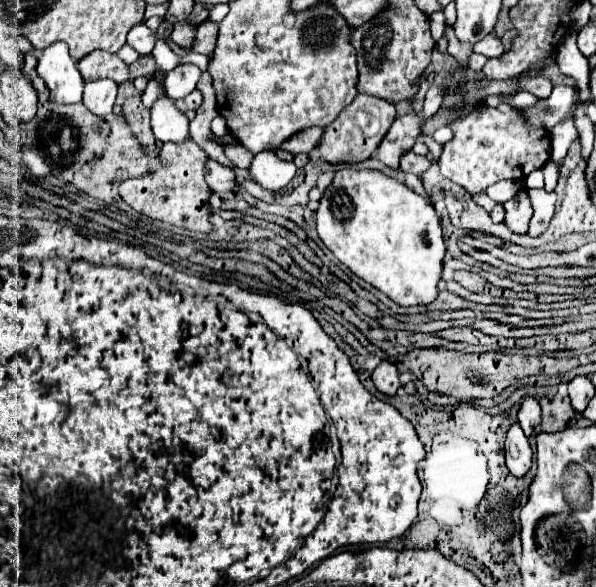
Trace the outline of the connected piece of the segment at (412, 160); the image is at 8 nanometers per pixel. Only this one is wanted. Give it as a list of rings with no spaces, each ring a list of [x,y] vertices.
[[[412,151],[410,153],[406,153],[404,157],[402,157],[402,171],[404,173],[412,173],[412,175],[418,175],[420,177],[420,173],[424,173],[424,169],[428,169],[428,165],[430,165],[430,159],[426,159],[426,157],[418,157],[418,155],[414,155]]]

